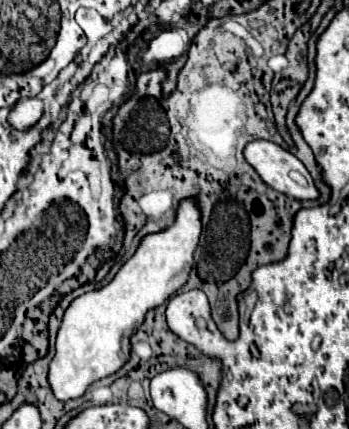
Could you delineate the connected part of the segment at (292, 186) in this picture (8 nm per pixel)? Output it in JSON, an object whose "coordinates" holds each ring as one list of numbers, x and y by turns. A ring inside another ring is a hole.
{"coordinates":[[269,140,249,142,245,146,245,160,255,168,255,172,261,176,265,184,287,196,293,196,297,200,315,200,319,196,313,178,303,166,303,162,275,142],[295,172,299,172,307,184,297,182,293,178]]}

